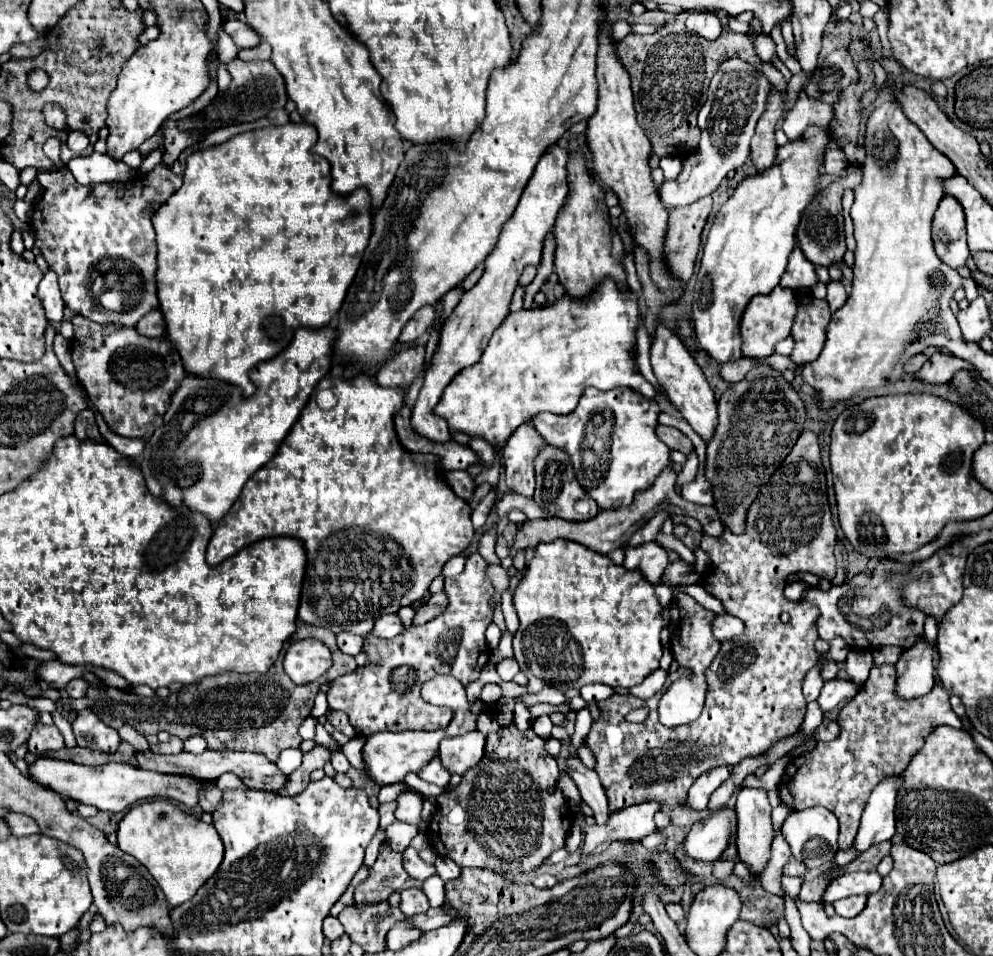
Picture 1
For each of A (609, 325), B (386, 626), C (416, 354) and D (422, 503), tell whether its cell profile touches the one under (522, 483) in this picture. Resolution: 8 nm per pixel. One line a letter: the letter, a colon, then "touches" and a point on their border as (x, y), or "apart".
A: touches (513, 431)
B: apart
C: apart
D: apart

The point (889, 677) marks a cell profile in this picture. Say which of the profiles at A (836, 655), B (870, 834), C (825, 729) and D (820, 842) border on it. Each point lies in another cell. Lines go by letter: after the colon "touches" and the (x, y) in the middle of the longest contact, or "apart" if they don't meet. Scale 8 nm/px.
A: apart
B: touches (866, 804)
C: touches (834, 736)
D: touches (832, 813)

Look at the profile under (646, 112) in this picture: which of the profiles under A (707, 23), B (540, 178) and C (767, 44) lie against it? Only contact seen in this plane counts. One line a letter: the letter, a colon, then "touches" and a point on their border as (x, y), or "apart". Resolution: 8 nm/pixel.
A: touches (708, 39)
B: apart
C: touches (753, 48)

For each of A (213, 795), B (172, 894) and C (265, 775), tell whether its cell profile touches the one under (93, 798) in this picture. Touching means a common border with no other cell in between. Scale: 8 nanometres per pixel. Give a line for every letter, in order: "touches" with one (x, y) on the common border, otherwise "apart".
A: touches (203, 790)
B: touches (143, 801)
C: touches (176, 773)

